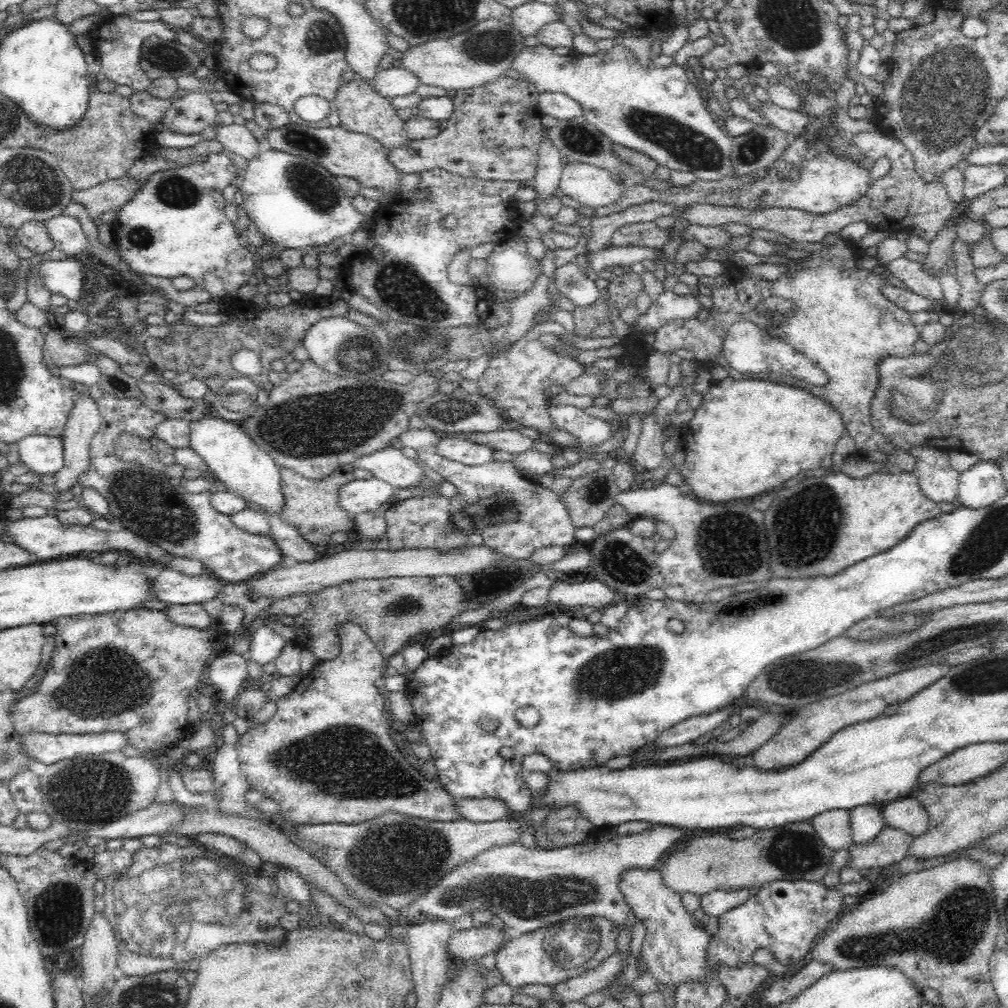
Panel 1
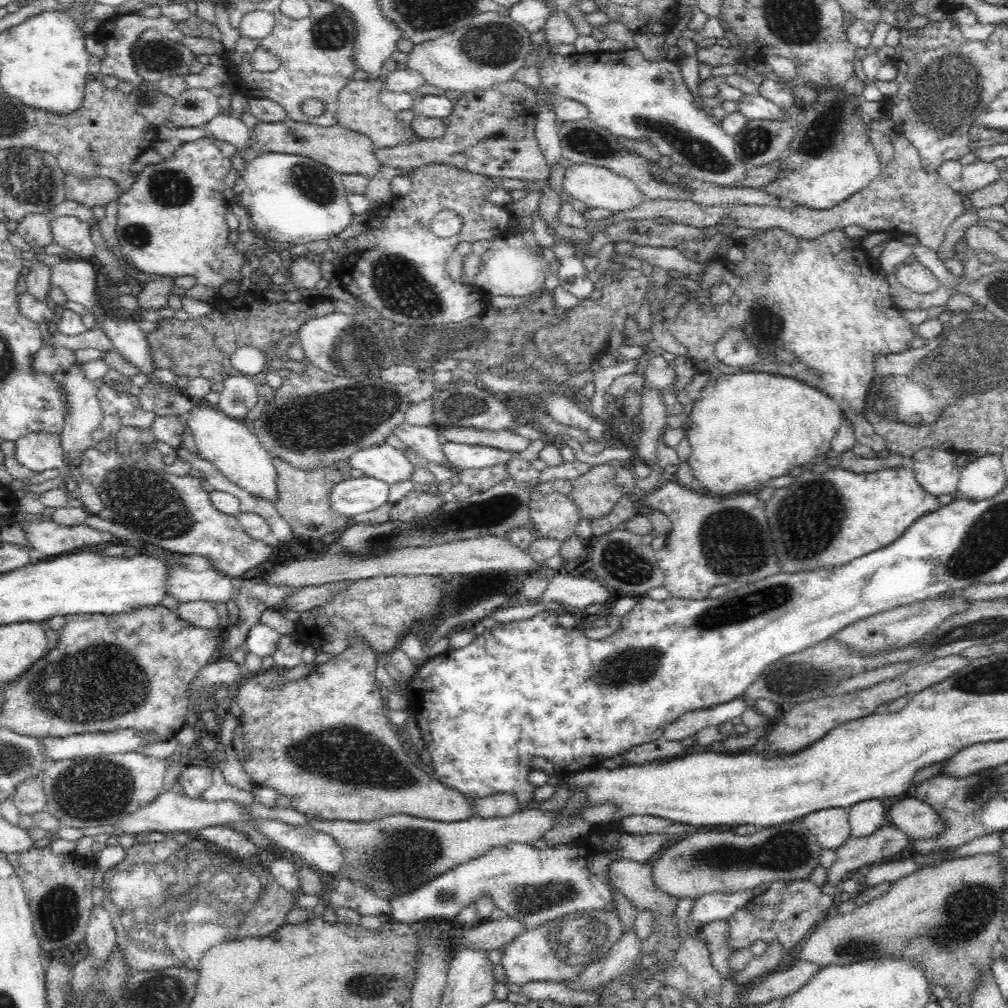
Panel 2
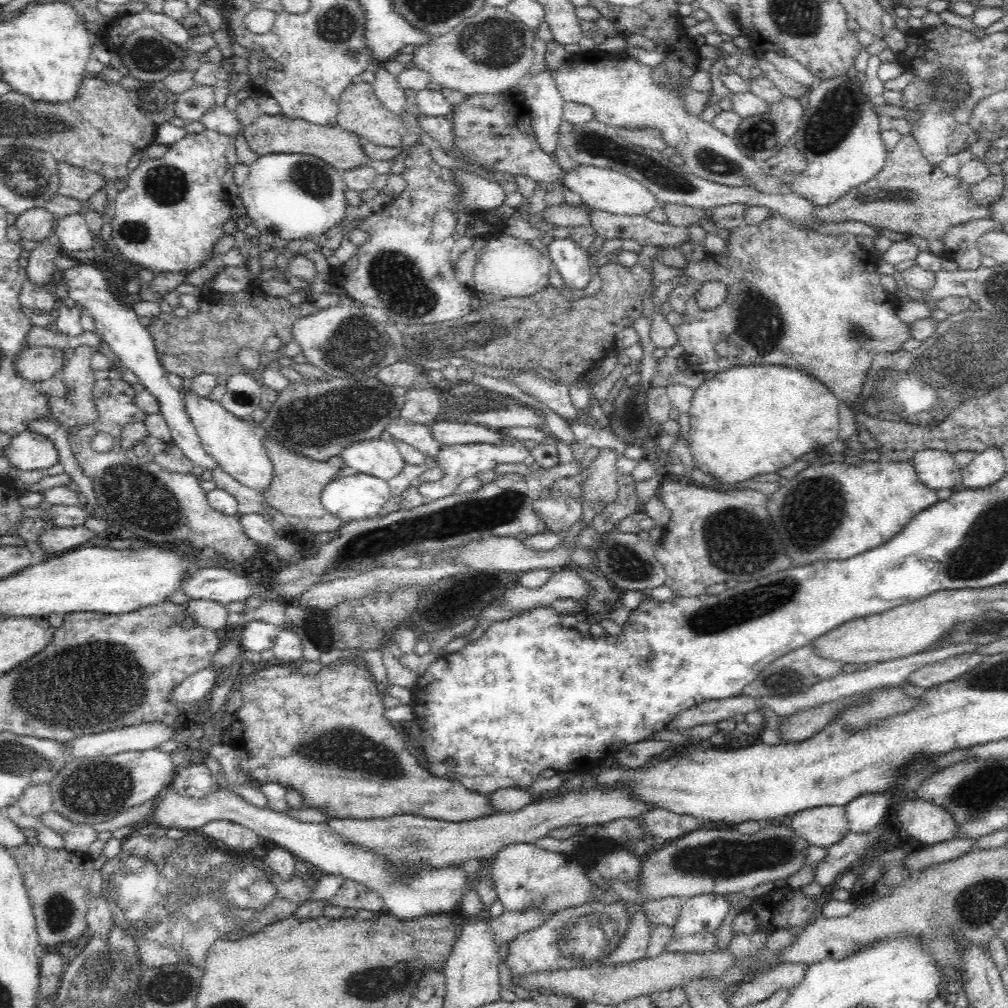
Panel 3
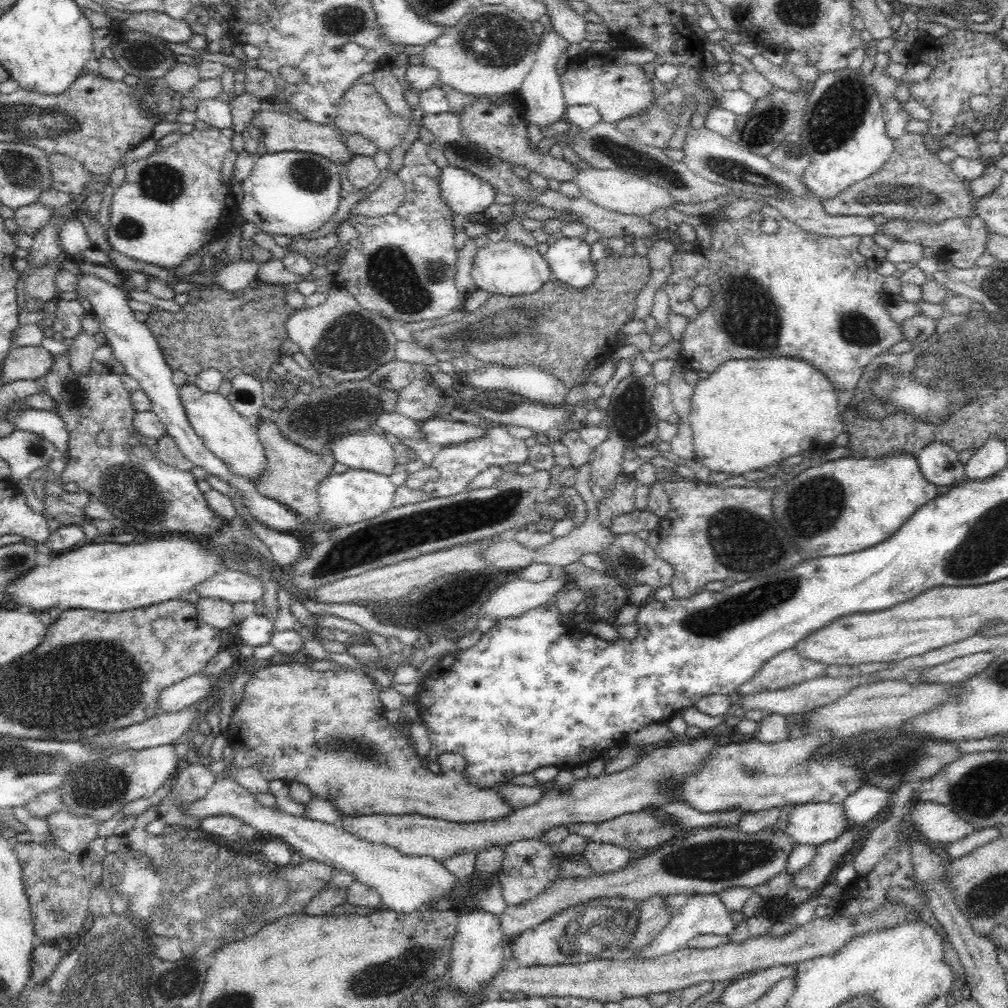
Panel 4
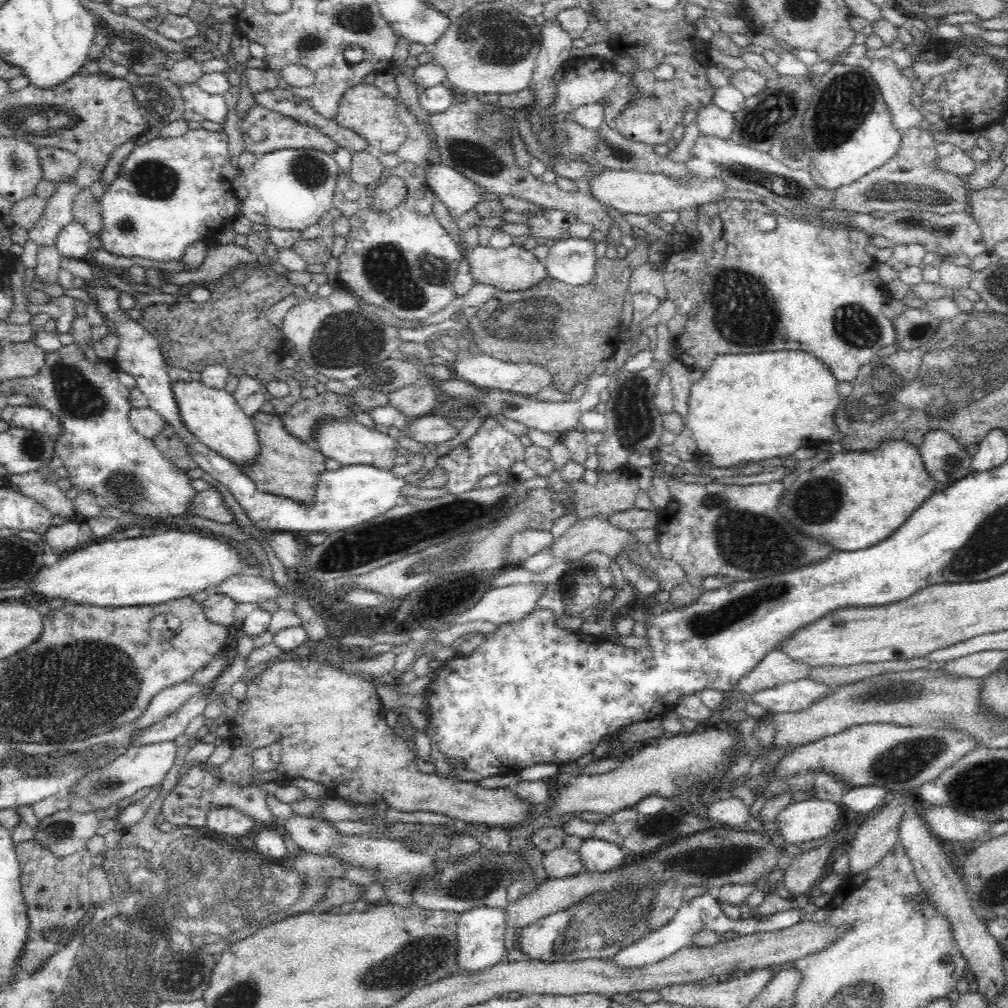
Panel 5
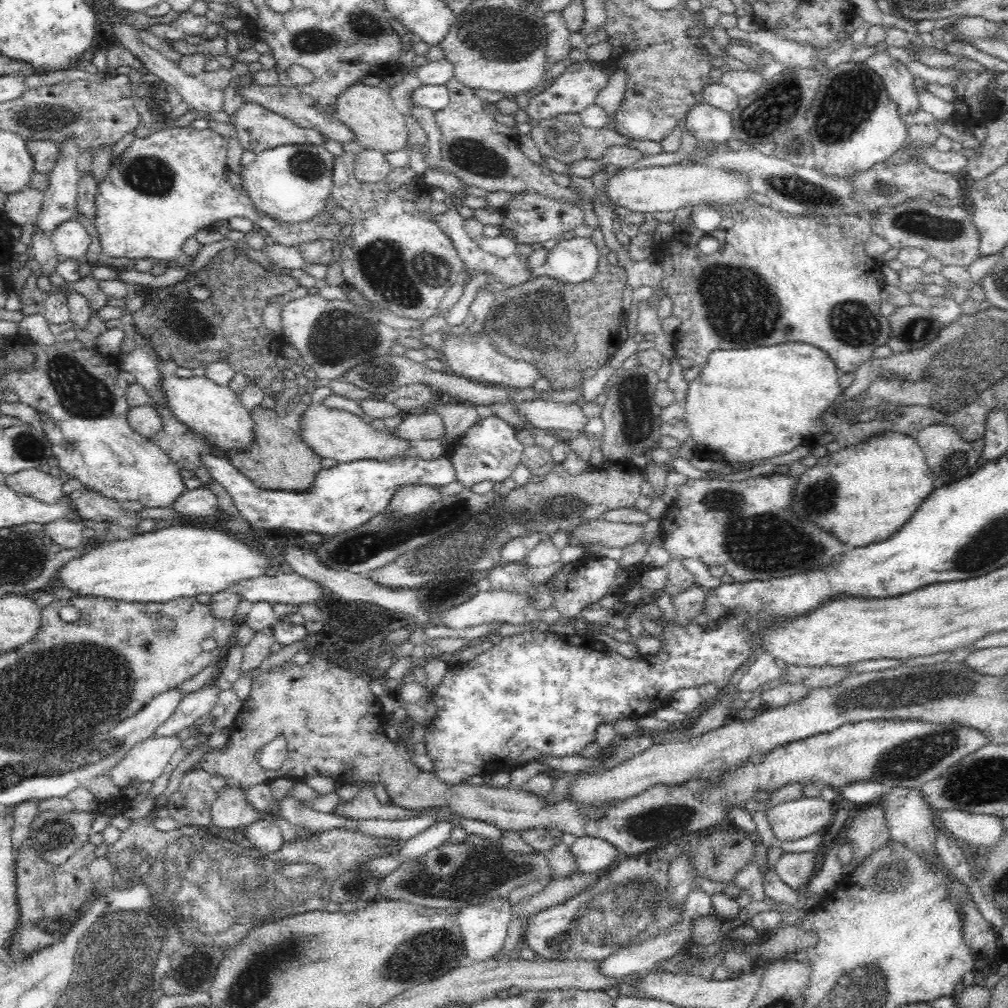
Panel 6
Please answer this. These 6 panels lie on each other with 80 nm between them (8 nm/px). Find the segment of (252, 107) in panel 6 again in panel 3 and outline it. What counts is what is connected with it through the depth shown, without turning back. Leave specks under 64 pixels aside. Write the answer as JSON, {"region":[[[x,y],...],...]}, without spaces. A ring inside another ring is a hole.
{"region":[[[282,112],[277,114],[262,113],[252,124],[243,127],[243,131],[250,149],[259,155],[272,153],[310,154],[331,164],[341,173],[350,170],[350,168],[356,168],[360,164],[362,166],[373,164],[373,160],[362,151],[363,139],[337,124],[322,126],[312,124],[304,119],[290,118]]]}

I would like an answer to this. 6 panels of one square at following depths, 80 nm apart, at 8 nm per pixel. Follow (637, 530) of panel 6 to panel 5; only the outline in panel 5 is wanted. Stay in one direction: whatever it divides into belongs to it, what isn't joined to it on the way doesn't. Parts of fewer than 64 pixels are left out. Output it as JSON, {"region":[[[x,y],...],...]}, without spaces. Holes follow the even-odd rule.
{"region":[[[596,516],[576,521],[565,533],[551,544],[553,554],[558,560],[581,558],[590,550],[604,552],[615,557],[624,546],[632,542],[632,532],[618,528],[610,521]]]}

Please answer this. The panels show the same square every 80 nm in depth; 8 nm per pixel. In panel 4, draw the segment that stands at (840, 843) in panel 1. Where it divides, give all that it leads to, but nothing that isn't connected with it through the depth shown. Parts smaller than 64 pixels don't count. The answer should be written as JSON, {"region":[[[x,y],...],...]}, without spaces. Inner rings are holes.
{"region":[[[806,802],[788,814],[785,833],[793,842],[818,847],[836,839],[850,827],[843,803]]]}

